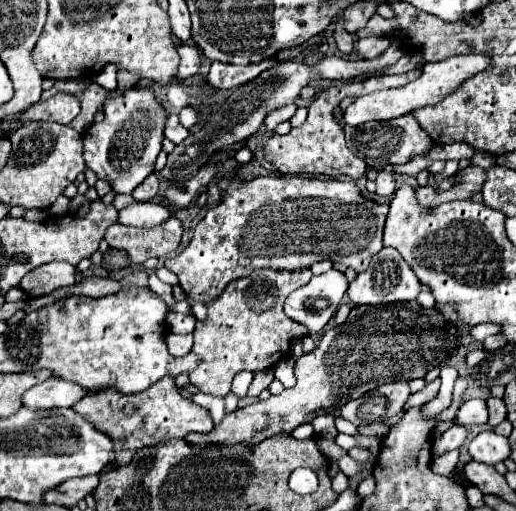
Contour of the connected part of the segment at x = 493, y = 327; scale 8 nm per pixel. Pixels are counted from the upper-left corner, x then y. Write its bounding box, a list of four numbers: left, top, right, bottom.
[469,323,500,341]

